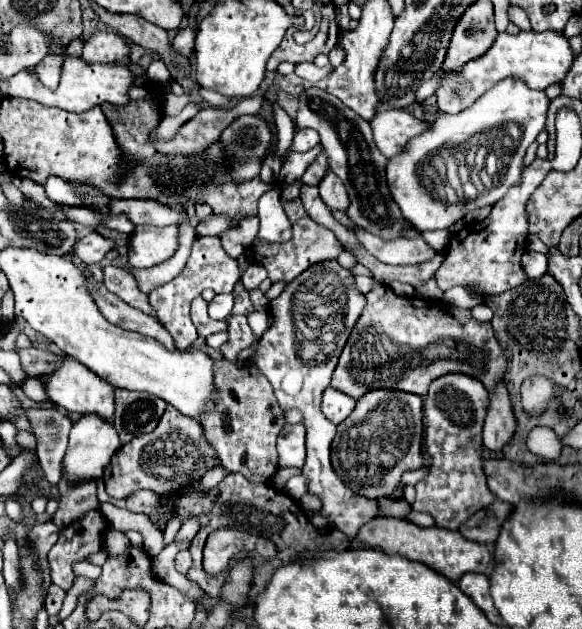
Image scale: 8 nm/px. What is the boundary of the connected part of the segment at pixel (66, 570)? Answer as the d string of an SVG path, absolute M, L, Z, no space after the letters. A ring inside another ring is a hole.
M89 510L75 518L69 526L61 528L61 540L57 540L57 544L49 550L51 582L63 590L69 590L75 578L73 564L103 548L107 528L109 522L101 510Z

